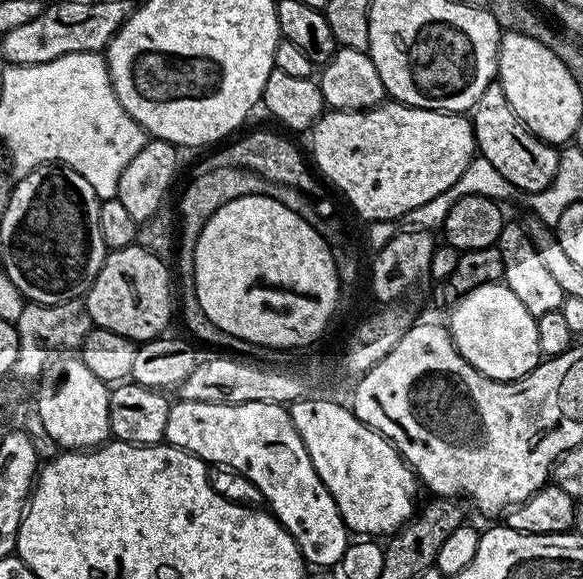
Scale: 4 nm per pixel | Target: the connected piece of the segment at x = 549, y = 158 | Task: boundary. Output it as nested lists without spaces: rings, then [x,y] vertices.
[[[492,84],[486,88],[484,95],[480,95],[472,110],[472,124],[477,152],[488,159],[488,163],[492,163],[492,167],[496,167],[496,171],[500,171],[500,175],[504,175],[504,179],[508,179],[515,190],[522,192],[523,189],[523,194],[529,195],[544,191],[544,187],[552,183],[558,166],[559,150],[526,129],[512,111],[501,85]]]

